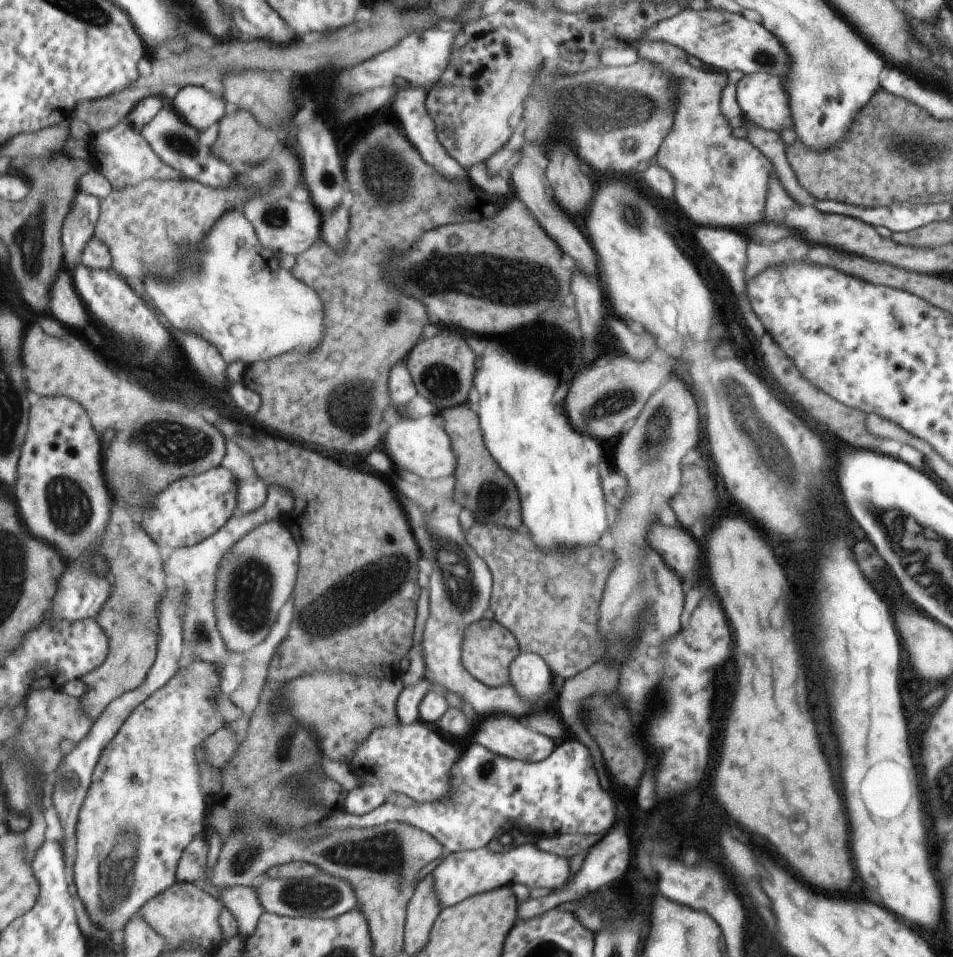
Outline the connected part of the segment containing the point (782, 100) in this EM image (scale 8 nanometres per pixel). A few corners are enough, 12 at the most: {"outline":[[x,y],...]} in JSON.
{"outline":[[745,73],[735,96],[745,122],[791,127],[779,77]]}

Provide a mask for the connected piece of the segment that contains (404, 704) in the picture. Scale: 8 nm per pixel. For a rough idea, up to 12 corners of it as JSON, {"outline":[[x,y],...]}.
{"outline":[[423,672],[403,687],[395,704],[397,720],[419,721],[418,706],[431,683]]}

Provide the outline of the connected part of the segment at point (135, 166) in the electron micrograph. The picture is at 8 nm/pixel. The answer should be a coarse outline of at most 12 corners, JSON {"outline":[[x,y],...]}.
{"outline":[[129,118],[99,135],[93,168],[114,186],[186,179],[155,153]]}

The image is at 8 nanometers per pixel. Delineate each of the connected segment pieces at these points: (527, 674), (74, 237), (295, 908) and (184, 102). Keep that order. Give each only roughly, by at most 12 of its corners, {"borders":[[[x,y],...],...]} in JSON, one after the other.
{"borders":[[[520,652],[510,682],[520,697],[535,699],[551,686],[547,663]],[[78,190],[64,222],[72,274],[95,234],[102,201]],[[263,875],[267,913],[336,919],[358,906],[348,882]],[[203,86],[183,88],[173,108],[201,132],[225,116]]]}

